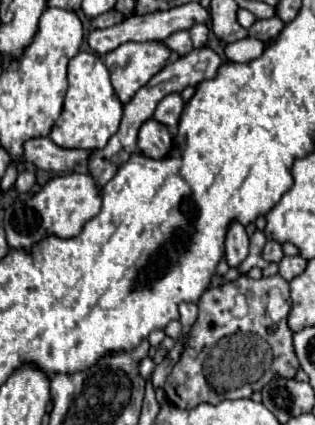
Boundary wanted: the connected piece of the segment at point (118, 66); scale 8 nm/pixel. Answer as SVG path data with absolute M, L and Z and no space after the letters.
M126 42L104 56L112 86L126 104L154 74L158 74L170 56L162 42Z

